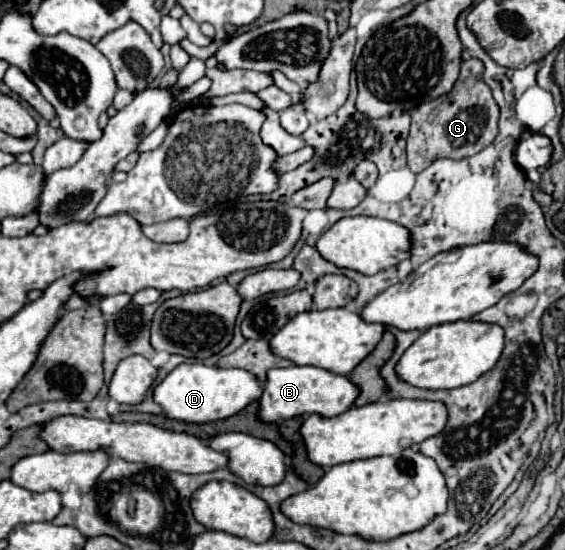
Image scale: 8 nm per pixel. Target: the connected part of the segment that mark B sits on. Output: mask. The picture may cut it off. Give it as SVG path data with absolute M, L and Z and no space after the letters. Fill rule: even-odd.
M288 366L288 368L274 368L266 374L264 392L260 396L260 410L258 418L266 424L282 422L294 416L306 414L320 414L324 418L338 416L346 412L358 396L358 388L340 374L316 368L316 366Z

